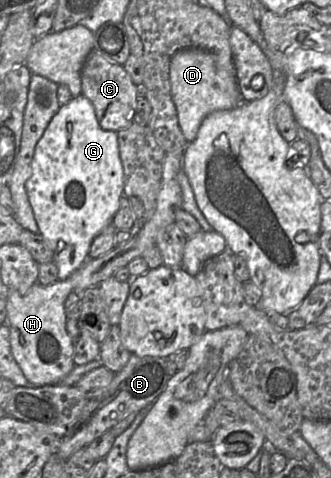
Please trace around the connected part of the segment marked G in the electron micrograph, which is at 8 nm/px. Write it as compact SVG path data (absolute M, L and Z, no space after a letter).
M83 94L73 97L65 105L61 105L46 127L42 137L38 141L33 159L31 176L26 181L26 192L31 204L40 234L53 251L53 262L58 269L58 279L66 280L89 258L88 252L92 240L110 223L120 206L120 199L124 195L124 170L119 152L118 134L116 131L103 130L96 118L93 104Z

